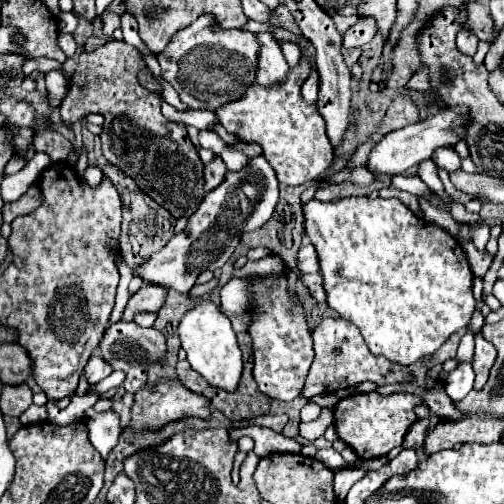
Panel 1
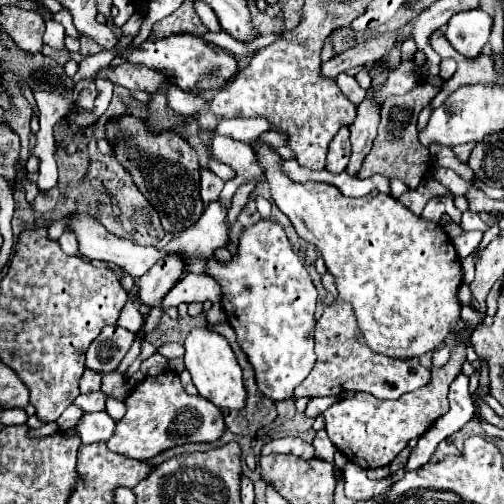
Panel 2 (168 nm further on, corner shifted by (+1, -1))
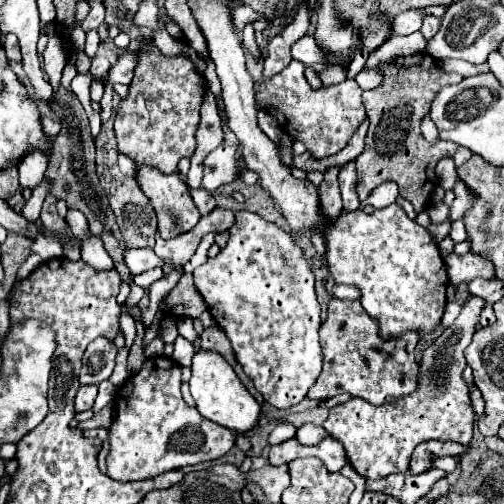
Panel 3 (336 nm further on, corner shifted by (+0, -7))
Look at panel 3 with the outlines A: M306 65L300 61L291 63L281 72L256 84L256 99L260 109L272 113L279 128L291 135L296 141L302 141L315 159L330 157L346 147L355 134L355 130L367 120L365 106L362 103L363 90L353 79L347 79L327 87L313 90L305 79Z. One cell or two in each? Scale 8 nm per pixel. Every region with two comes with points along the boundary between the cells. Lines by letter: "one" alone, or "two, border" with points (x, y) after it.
A: one

